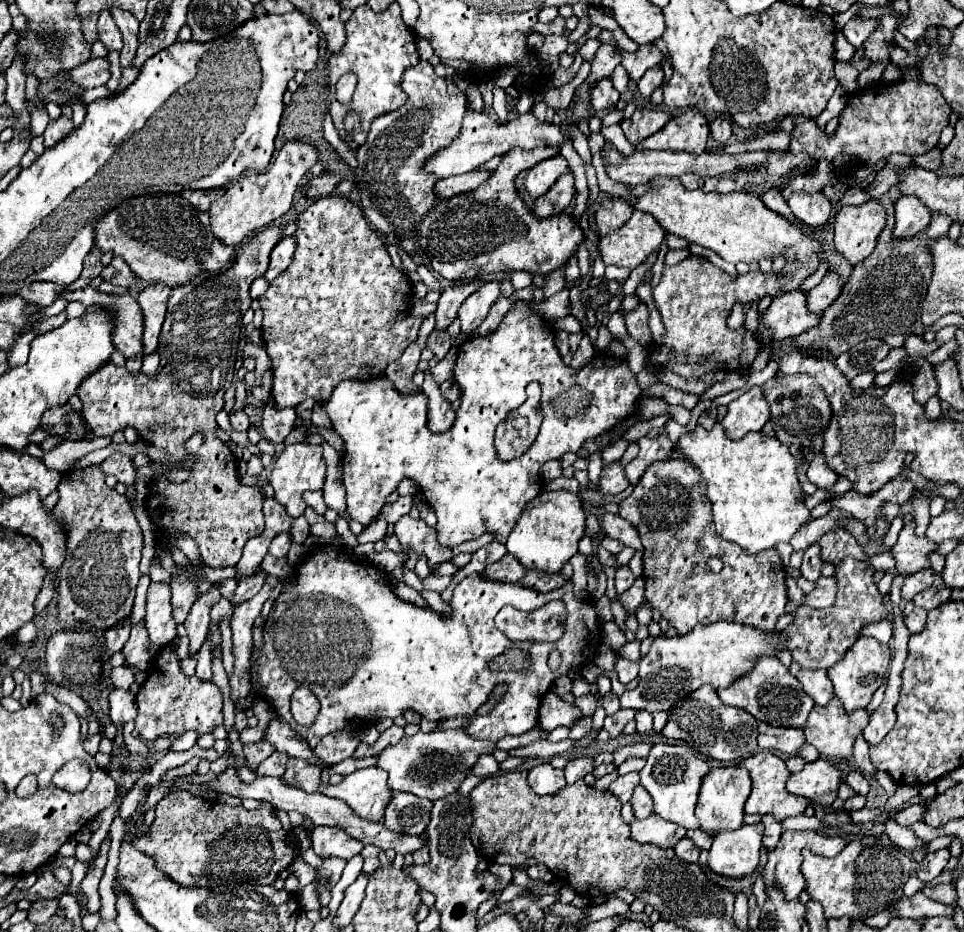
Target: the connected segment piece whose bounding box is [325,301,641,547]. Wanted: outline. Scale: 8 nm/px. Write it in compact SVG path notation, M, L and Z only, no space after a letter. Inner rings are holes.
M525 301L515 303L495 331L485 337L467 339L459 347L455 381L461 389L457 421L449 431L441 435L433 435L429 429L425 429L427 397L421 391L401 395L393 389L387 377L369 383L341 381L335 387L331 401L325 409L331 417L335 433L345 441L341 467L343 485L347 489L347 513L351 515L351 519L357 519L367 527L379 515L387 495L391 495L403 479L413 479L421 487L425 501L433 507L437 515L435 529L437 541L441 545L455 547L475 537L481 537L483 533L499 533L495 535L495 541L505 543L523 507L543 489L543 481L539 477L541 465L549 459L559 459L563 453L577 453L587 439L599 437L623 419L631 417L635 413L635 401L639 401L641 395L641 387L637 385L635 375L629 371L627 361L609 353L603 353L603 359L593 359L577 375L573 375L571 367L561 361L561 355L553 341L553 329L547 329L545 319L535 313ZM531 381L537 381L543 387L543 425L539 437L525 455L513 461L499 461L493 445L495 427L507 417L509 411L517 409L525 401L525 387Z

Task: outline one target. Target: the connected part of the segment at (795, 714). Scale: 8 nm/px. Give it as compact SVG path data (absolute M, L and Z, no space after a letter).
M775 657L757 659L749 673L741 675L737 681L733 681L733 685L725 689L717 689L717 695L725 705L739 707L751 713L757 721L775 727L805 727L807 717L815 705L815 701L803 691L801 683Z

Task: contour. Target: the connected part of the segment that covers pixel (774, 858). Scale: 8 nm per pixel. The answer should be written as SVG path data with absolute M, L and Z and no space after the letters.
M783 831L777 847L773 851L769 851L769 861L763 871L763 879L765 879L765 883L773 883L777 889L781 889L787 899L797 899L799 893L805 889L805 877L801 873L803 851L809 849L815 855L833 857L833 855L839 855L845 845L847 845L847 841L837 835L827 837L827 835L819 835L817 831Z

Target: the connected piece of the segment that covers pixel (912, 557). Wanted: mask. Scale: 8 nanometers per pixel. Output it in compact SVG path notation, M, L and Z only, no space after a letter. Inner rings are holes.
M915 521L903 525L903 529L899 533L899 541L891 549L893 557L897 559L897 569L901 575L931 569L929 555L935 551L937 551L937 543L929 541L927 537L915 535Z

